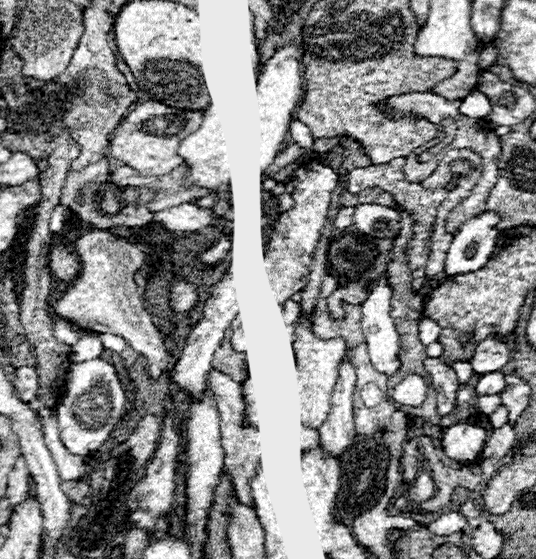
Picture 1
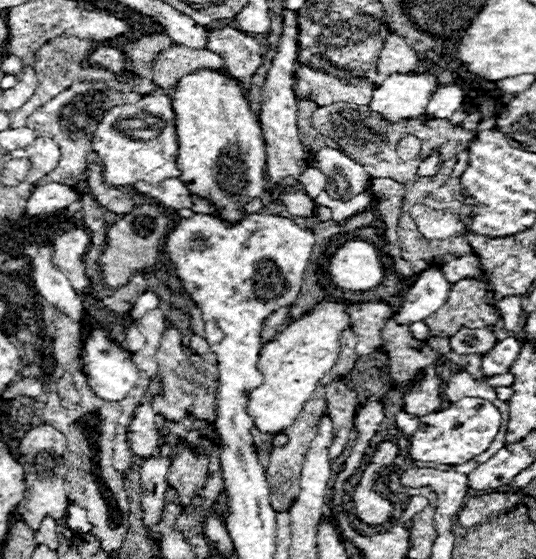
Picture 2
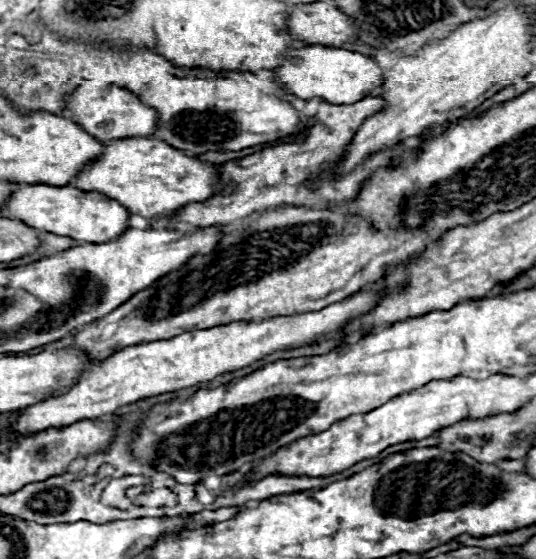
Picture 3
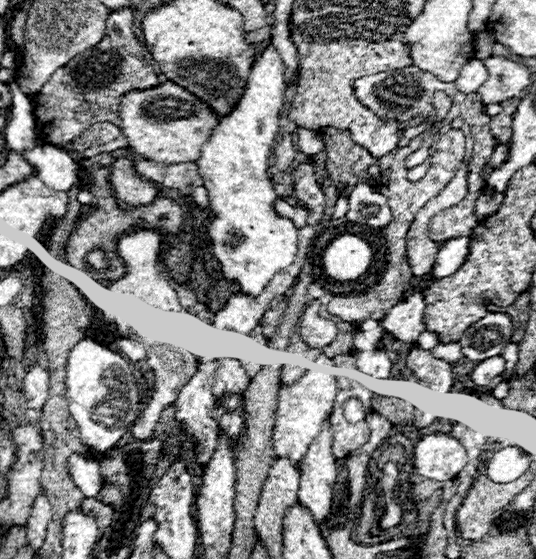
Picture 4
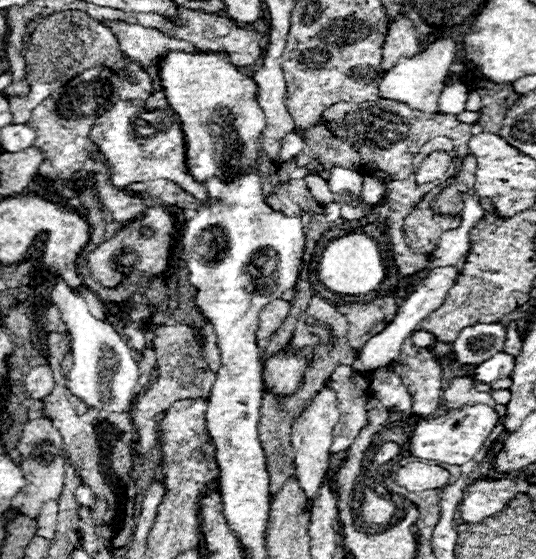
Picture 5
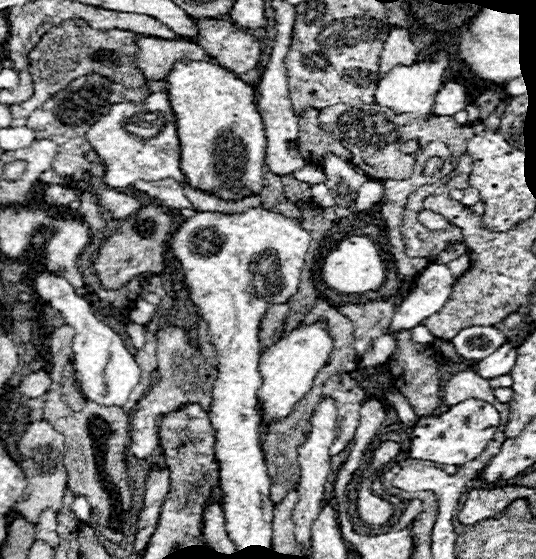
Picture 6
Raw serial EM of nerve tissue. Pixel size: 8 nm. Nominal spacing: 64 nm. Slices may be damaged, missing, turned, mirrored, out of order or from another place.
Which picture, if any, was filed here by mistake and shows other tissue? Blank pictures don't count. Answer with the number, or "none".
3

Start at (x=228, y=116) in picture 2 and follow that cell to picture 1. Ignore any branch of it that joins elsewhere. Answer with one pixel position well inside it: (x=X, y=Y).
(x=167, y=47)

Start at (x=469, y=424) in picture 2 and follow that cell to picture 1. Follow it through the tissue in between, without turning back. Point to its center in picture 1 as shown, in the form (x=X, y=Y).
(x=462, y=443)

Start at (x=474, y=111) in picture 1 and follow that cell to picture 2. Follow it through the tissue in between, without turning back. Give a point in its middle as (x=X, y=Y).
(x=447, y=101)

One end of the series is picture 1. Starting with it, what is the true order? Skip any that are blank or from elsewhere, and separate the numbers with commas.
1, 4, 5, 6, 2

